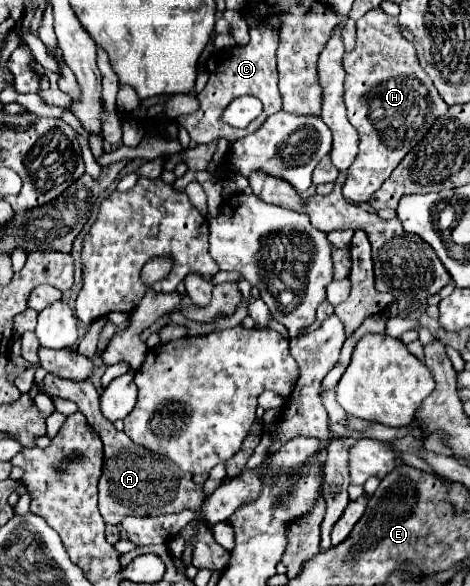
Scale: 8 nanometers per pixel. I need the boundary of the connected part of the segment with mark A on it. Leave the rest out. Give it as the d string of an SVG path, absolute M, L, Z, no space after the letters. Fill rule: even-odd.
M51 373L45 375L45 393L75 401L79 411L87 417L89 425L99 433L105 445L105 469L99 479L99 511L109 525L119 525L125 515L163 515L179 513L183 509L201 511L207 495L203 487L193 483L191 475L169 463L169 459L155 457L145 447L133 443L123 431L117 431L101 413L101 399L91 381L67 381Z

